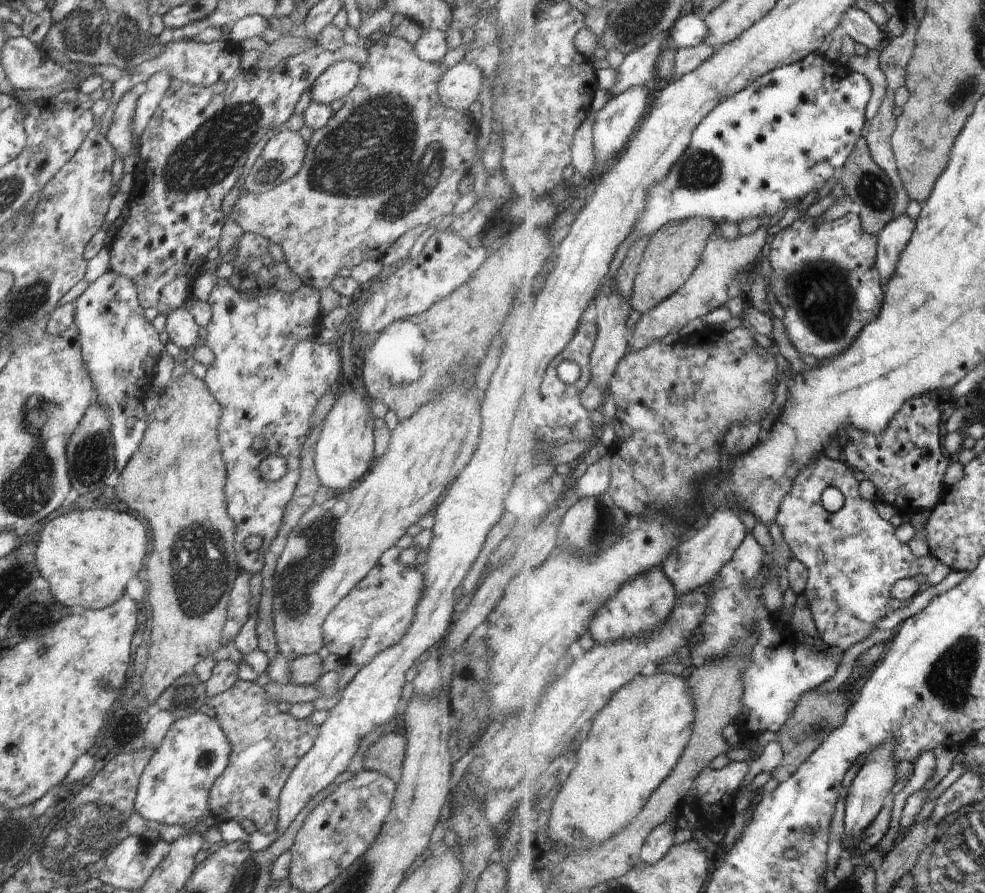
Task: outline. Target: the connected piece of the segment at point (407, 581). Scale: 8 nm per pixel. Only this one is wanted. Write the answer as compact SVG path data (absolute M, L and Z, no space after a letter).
M396 546L386 550L378 559L377 565L348 593L348 596L340 600L326 617L323 624L325 646L330 653L338 654L342 664L354 662L358 666L367 665L379 652L396 644L411 627L425 585L424 568L418 570L415 564L400 563L398 556L401 552Z

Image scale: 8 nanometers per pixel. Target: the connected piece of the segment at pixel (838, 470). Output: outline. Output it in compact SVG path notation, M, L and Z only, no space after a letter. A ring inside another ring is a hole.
M826 453L820 456L812 468L806 468L797 476L795 487L784 499L777 523L783 531L785 541L793 550L794 558L805 563L809 569L810 578L804 593L809 598L822 638L831 647L842 650L843 654L854 644L866 640L892 612L890 600L894 598L893 586L896 582L922 574L927 576L930 584L937 585L953 571L931 553L926 557L914 556L908 543L899 539L894 524L878 514L875 501L867 500L860 494L856 470L848 462L833 460ZM830 486L837 487L845 496L844 506L837 513L829 512L822 504L822 494Z

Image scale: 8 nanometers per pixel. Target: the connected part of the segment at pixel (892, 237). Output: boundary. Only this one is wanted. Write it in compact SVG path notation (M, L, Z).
M908 214L894 219L878 236L879 269L884 284L894 276L906 247L911 243L917 229L917 220Z

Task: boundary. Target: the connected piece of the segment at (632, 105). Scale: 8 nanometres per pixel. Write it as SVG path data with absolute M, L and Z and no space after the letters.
M635 85L629 91L614 96L607 104L594 114L594 148L597 169L606 174L613 169L620 156L626 152L640 122L648 108L648 89L642 85Z

